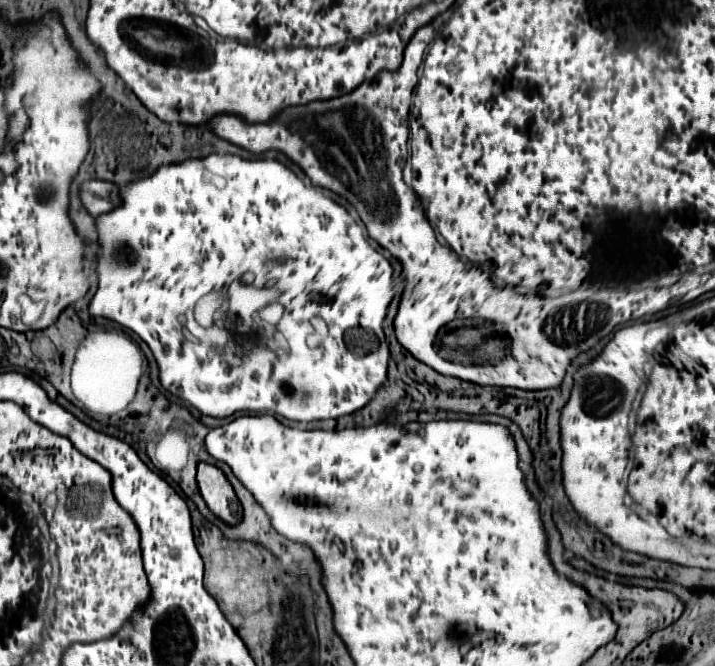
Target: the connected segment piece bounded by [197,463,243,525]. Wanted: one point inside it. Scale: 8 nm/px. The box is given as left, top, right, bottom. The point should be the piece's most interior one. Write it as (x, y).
(216, 490)

